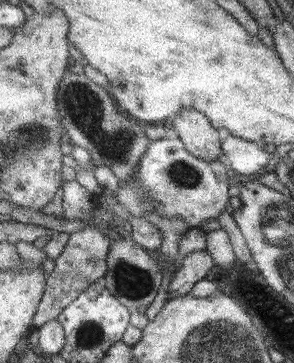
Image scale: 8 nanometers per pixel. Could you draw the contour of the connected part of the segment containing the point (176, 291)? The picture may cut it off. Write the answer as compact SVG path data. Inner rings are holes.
M208 250L191 253L189 257L181 259L182 266L171 280L168 299L189 295L193 288L204 279L211 268L215 266L215 259Z

